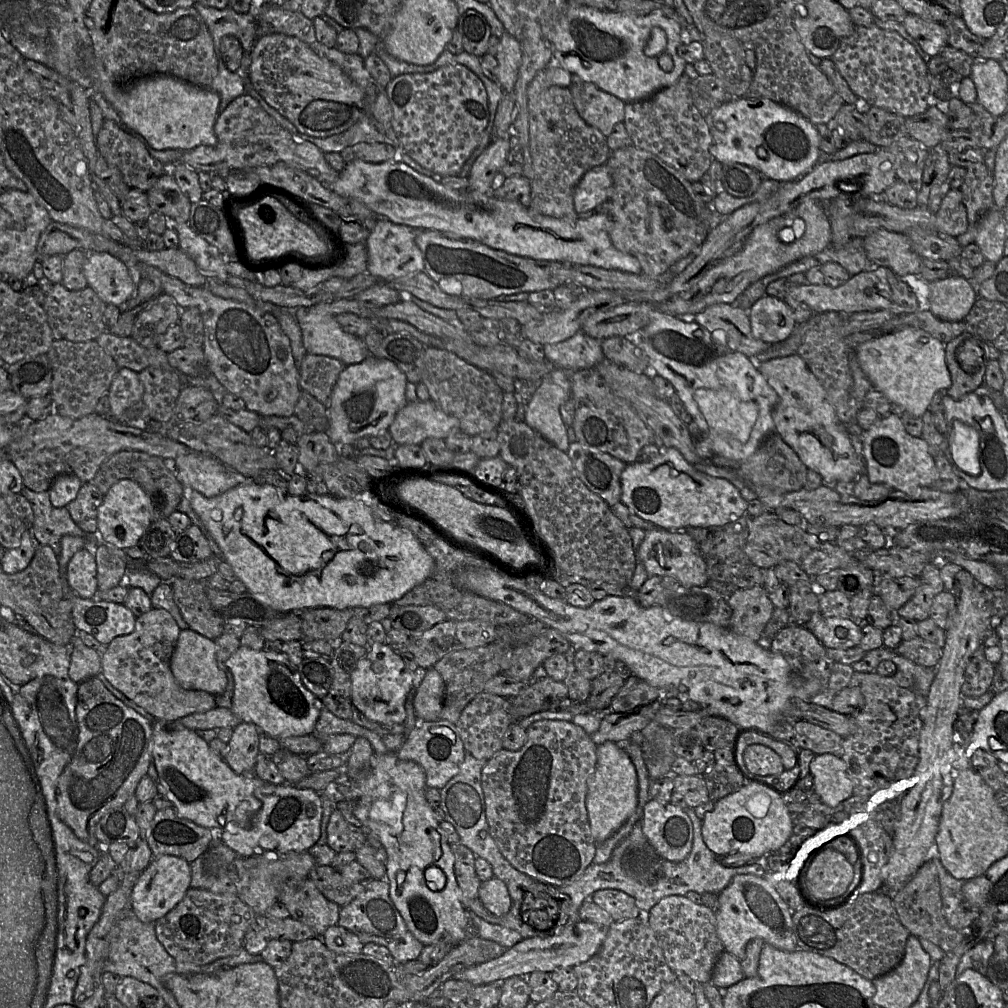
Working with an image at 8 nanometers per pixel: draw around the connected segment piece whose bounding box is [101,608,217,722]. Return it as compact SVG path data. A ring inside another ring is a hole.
M152 608L136 618L132 633L114 638L101 653L101 673L110 684L159 722L173 722L217 707L215 696L182 688L171 673L170 660L180 631L168 611Z

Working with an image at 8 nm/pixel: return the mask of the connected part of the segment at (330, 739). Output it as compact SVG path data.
M322 707L315 727L315 735L322 742L322 751L346 755L352 748L356 737L366 738L376 755L385 755L389 751L382 742L382 737L349 719L341 719Z

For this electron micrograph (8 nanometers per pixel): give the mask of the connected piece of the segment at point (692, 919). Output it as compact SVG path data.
M673 895L660 900L644 917L671 970L682 971L702 984L711 981L713 968L724 947L717 933L715 912L710 906L694 903L686 896Z

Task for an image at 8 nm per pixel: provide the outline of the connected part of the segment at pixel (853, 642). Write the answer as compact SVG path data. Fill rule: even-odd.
M813 617L804 626L811 631L825 649L849 649L859 646L862 629L867 620Z

